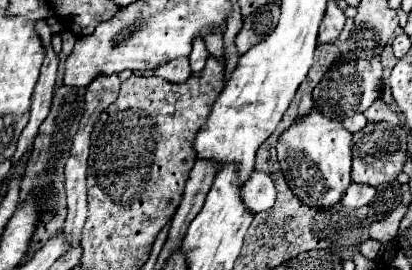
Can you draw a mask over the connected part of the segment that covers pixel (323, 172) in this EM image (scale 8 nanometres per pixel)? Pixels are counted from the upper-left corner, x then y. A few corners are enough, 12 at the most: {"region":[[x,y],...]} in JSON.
{"region":[[315,107],[281,133],[277,157],[305,205],[351,183],[351,133]]}

